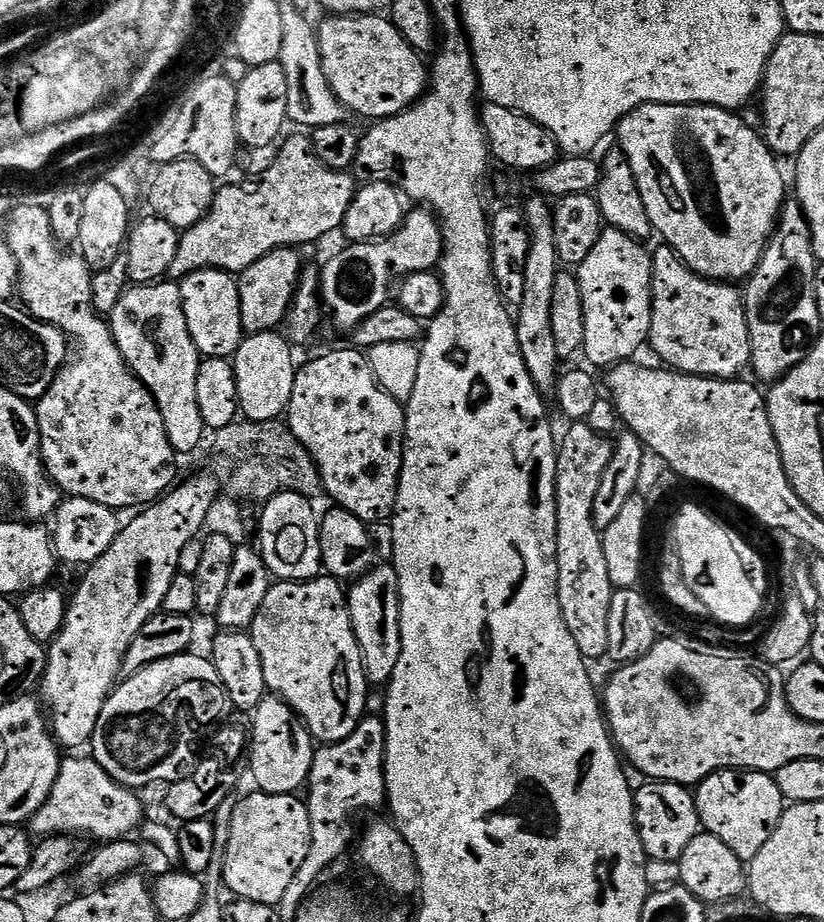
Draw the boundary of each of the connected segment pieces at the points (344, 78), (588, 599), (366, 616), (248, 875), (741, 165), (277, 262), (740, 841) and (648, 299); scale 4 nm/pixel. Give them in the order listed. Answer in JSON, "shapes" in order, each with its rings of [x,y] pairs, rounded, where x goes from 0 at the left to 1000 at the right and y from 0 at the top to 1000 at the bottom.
{"shapes":[[[[403,15],[386,30],[390,67],[398,92],[424,123],[433,121],[447,132],[460,132],[482,126],[500,116],[516,103],[522,91],[522,78],[513,69],[511,57],[488,41],[481,27],[466,15]]],[[[694,458],[688,462],[689,470],[678,478],[675,496],[675,556],[677,557],[677,579],[675,580],[675,608],[677,610],[677,640],[682,666],[687,670],[687,679],[692,688],[697,688],[697,696],[701,696],[701,705],[710,717],[720,718],[729,711],[738,710],[740,696],[740,670],[743,669],[743,648],[745,634],[740,627],[740,618],[735,614],[733,600],[733,582],[725,573],[718,559],[721,542],[726,540],[726,529],[731,527],[731,518],[743,500],[744,478],[737,477],[728,469],[722,469],[714,458]]],[[[462,611],[421,639],[422,661],[442,715],[442,730],[453,743],[470,743],[483,722],[488,705],[485,687],[485,628],[475,611]]],[[[306,857],[284,879],[278,918],[273,922],[271,962],[294,976],[339,982],[367,935],[371,935],[377,912],[374,873],[363,862]]],[[[780,113],[780,115],[772,117],[763,126],[752,131],[750,136],[751,148],[754,156],[751,159],[755,162],[762,178],[769,184],[777,209],[782,216],[782,222],[786,225],[786,234],[791,239],[795,255],[797,257],[801,255],[806,259],[802,261],[814,269],[822,278],[826,278],[831,286],[850,299],[870,306],[907,305],[922,287],[922,281],[927,279],[927,270],[931,269],[932,261],[937,259],[937,253],[954,220],[951,191],[947,188],[948,175],[942,166],[933,161],[932,154],[926,146],[919,140],[916,143],[898,127],[898,124],[881,117],[873,117],[865,113]]],[[[356,268],[334,269],[290,298],[290,323],[297,361],[334,359],[350,343],[369,289]]],[[[882,833],[880,837],[868,837],[858,842],[843,856],[842,862],[853,901],[860,902],[863,907],[876,909],[876,913],[881,913],[881,918],[886,918],[904,935],[911,935],[920,926],[920,922],[930,918],[934,905],[944,896],[954,875],[949,857],[944,857],[942,851],[941,841],[930,837],[904,837]]],[[[738,245],[728,253],[726,267],[721,267],[721,271],[716,273],[701,289],[701,303],[704,306],[704,318],[706,319],[706,328],[709,329],[709,373],[706,376],[708,385],[714,385],[723,395],[733,395],[732,397],[742,397],[754,393],[762,393],[768,389],[767,386],[777,376],[788,372],[791,362],[791,279],[790,272],[782,270],[783,266],[778,261],[771,260],[767,256],[761,256],[755,249]]]]}

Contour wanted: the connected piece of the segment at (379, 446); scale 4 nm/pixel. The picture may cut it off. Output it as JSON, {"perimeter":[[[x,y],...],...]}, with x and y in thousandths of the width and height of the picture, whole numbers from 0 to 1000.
{"perimeter":[[[427,375],[413,377],[376,392],[370,399],[368,396],[359,406],[347,459],[362,479],[367,479],[367,484],[371,484],[375,492],[383,498],[393,534],[403,537],[411,550],[432,559],[447,570],[454,570],[470,560],[472,563],[479,556],[485,536],[485,515],[490,509],[493,443],[456,413],[451,394],[441,381]]]}

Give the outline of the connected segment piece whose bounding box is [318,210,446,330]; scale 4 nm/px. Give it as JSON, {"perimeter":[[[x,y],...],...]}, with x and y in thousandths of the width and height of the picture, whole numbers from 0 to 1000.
{"perimeter":[[[496,229],[490,244],[479,256],[455,262],[427,262],[417,269],[386,299],[391,330],[403,337],[403,347],[413,356],[431,358],[449,341],[472,333],[471,320],[477,320],[476,294],[485,302],[501,295],[523,295],[533,287],[540,272],[540,253],[536,243],[523,229]]]}

